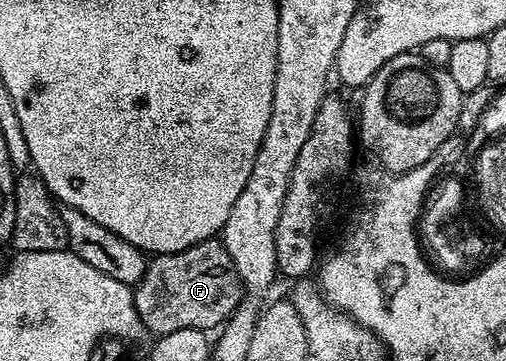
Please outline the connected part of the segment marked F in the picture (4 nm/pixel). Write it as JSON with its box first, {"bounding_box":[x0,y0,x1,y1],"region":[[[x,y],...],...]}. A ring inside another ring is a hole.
{"bounding_box":[133,238,244,337],"region":[[[217,238],[205,239],[203,243],[176,253],[153,256],[133,292],[142,326],[154,337],[176,333],[176,329],[213,332],[225,324],[244,298],[236,265]]]}

